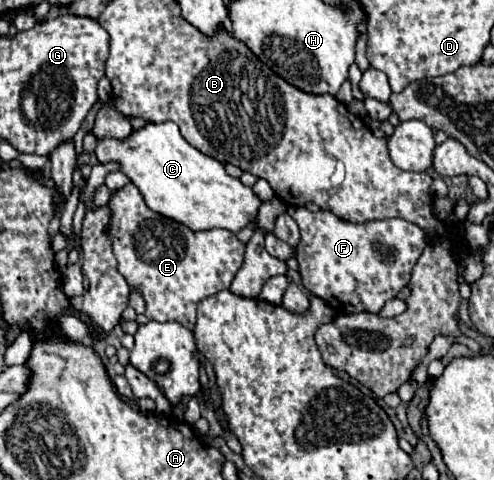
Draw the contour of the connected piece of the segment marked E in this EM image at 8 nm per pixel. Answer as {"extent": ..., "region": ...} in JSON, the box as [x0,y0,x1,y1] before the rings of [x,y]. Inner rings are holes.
{"extent":[110,185,244,329],"region":[[[124,185],[122,189],[114,191],[110,197],[112,221],[110,221],[110,235],[112,235],[112,249],[118,259],[118,271],[124,275],[126,283],[132,289],[138,289],[146,301],[146,317],[152,321],[176,321],[188,329],[194,329],[196,323],[196,307],[202,299],[216,295],[222,289],[228,289],[236,271],[244,259],[244,243],[232,235],[232,231],[212,229],[212,231],[192,231],[182,223],[176,223],[164,215],[154,213],[146,207],[140,191],[134,185]]]}

